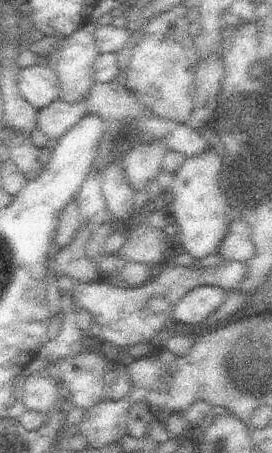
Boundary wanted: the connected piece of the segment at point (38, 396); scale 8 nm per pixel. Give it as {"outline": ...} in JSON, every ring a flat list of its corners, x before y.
{"outline":[[45,369,26,378,26,384,23,388,25,408,48,414,58,402,59,383,60,381,50,376]]}

